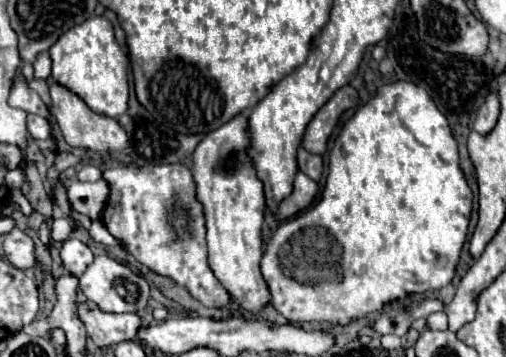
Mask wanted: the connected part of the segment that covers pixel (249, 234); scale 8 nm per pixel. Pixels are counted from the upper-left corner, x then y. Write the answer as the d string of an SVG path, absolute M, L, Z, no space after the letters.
M236 115L228 123L224 123L220 129L208 133L202 143L194 151L194 179L198 185L198 201L204 205L206 215L206 241L208 241L208 263L218 281L224 285L224 289L230 293L234 303L238 307L250 311L252 315L260 313L270 303L270 291L268 285L260 273L260 259L262 259L262 225L264 225L264 189L260 179L256 177L252 159L248 155L248 133L246 133L248 121L244 115Z

